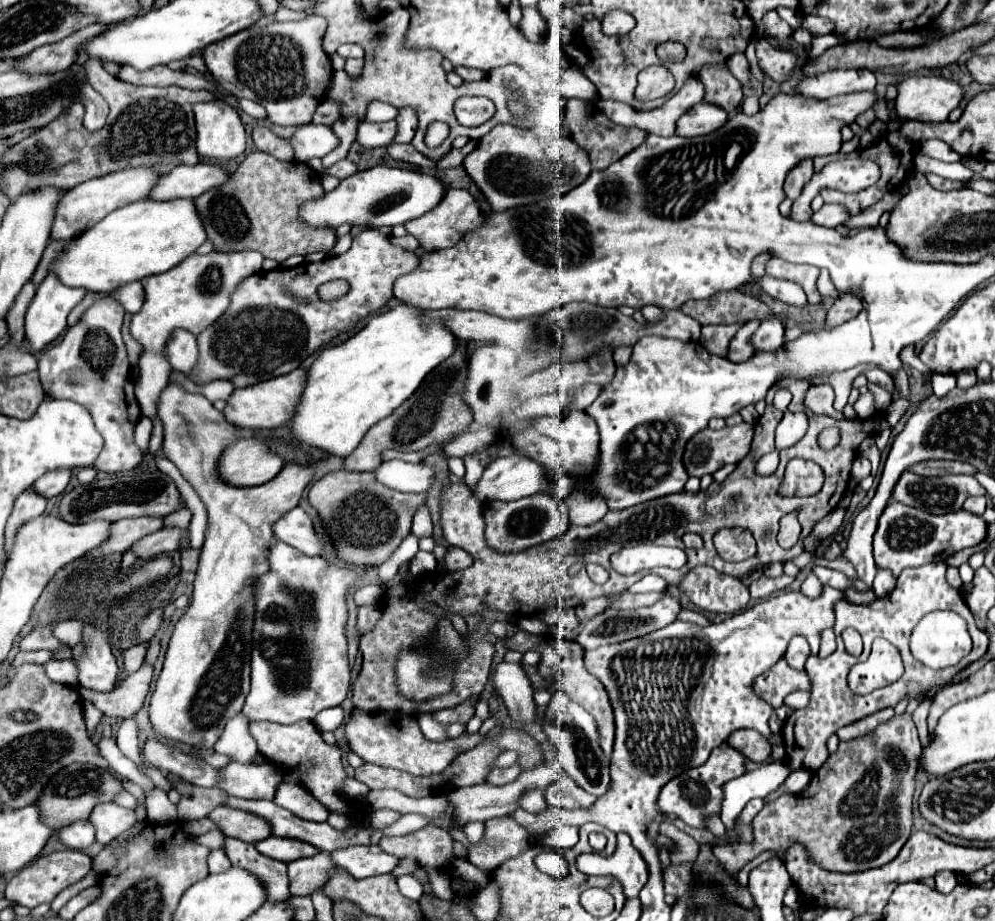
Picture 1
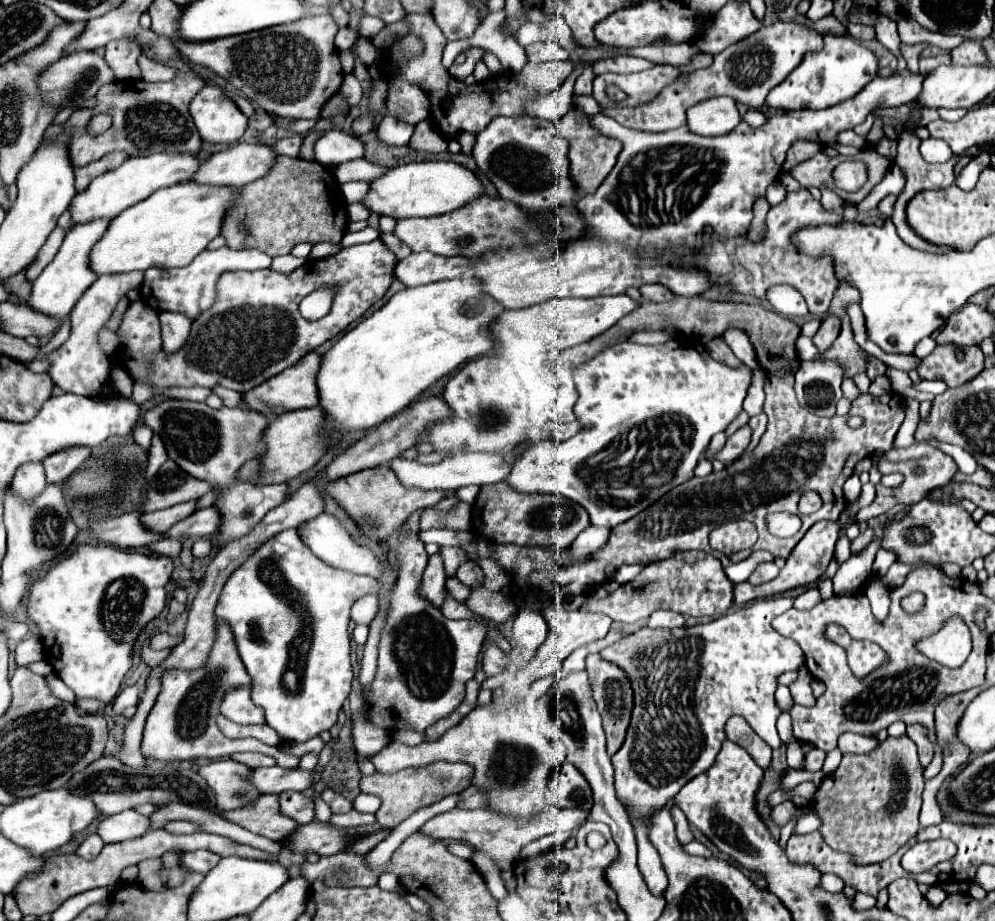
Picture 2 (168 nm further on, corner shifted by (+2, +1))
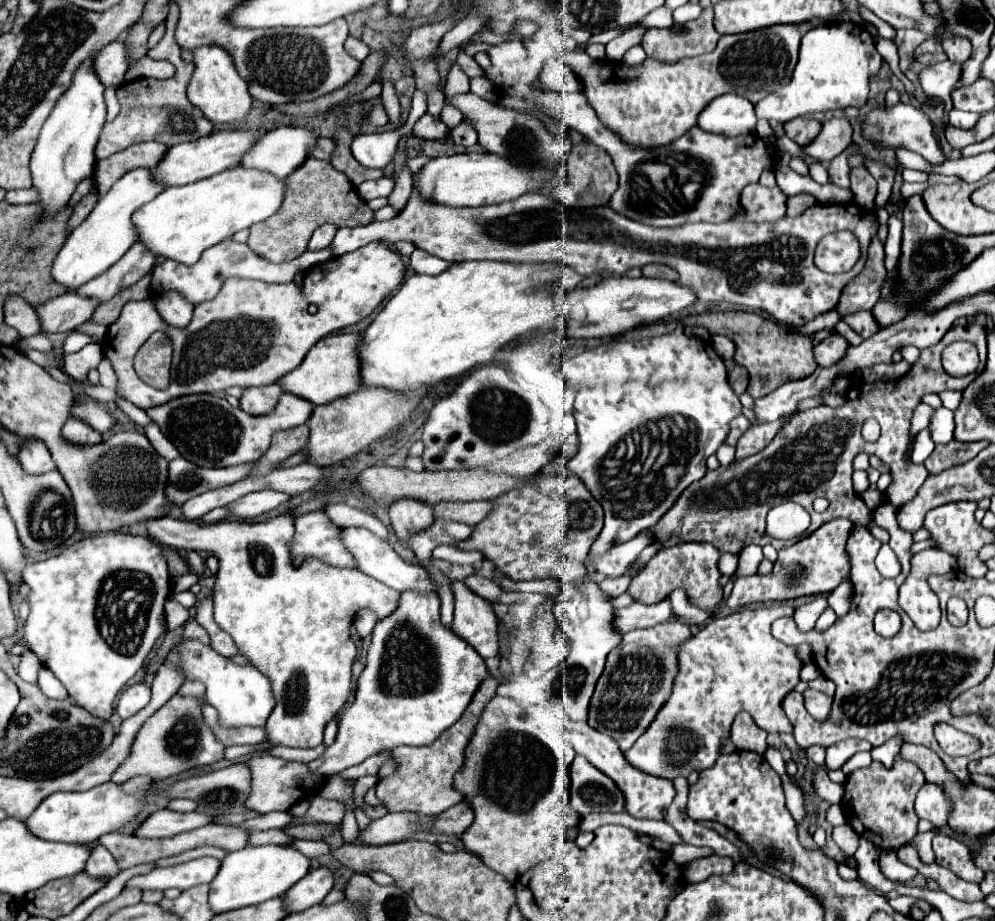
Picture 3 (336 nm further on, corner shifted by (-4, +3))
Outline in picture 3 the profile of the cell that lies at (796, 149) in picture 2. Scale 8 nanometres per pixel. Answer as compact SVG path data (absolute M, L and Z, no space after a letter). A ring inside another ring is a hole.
M795 118L785 122L783 128L785 128L785 134L803 148L817 138L817 134L821 132L821 122L815 118Z

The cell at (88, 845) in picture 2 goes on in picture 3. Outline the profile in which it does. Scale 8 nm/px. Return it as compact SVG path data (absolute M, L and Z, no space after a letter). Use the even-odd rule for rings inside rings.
M101 844L93 846L85 870L89 872L89 876L95 876L95 878L101 878L101 876L109 876L111 878L111 876L115 876L119 872L115 858Z

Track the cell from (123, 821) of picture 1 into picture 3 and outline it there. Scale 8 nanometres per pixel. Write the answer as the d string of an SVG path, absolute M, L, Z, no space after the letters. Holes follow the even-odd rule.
M157 810L151 816L147 816L145 822L139 824L139 828L135 830L135 836L167 838L167 836L175 836L175 834L205 826L209 822L209 818L211 816L199 814L199 812L181 814L181 812L171 812L171 810Z

